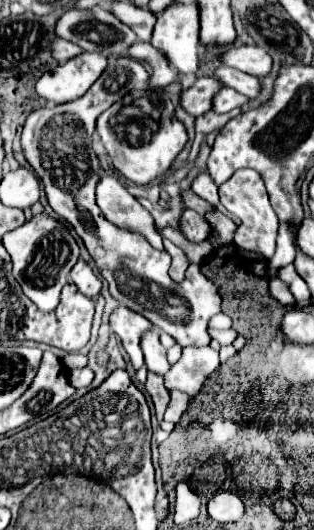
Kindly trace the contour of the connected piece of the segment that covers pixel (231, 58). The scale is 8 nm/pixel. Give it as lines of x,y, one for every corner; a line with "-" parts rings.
239,46
239,48
229,48
223,54
223,64
247,72
251,76
267,76
271,72
273,60
259,46

